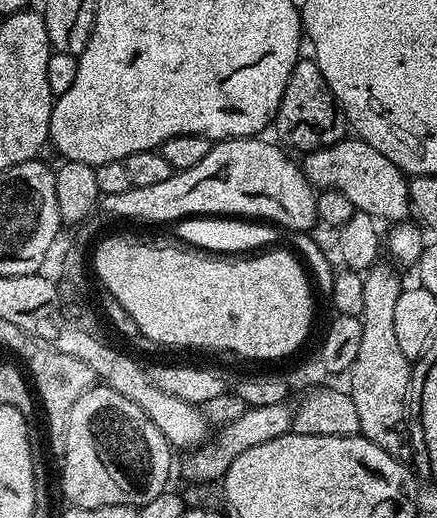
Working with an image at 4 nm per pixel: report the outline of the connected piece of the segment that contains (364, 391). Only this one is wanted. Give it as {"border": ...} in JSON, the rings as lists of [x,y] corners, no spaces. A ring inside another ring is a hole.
{"border":[[[376,263],[368,269],[363,282],[365,283],[365,307],[361,318],[363,323],[361,327],[361,347],[357,351],[357,359],[353,363],[353,367],[349,370],[349,378],[351,377],[349,392],[353,404],[357,407],[359,433],[368,437],[373,443],[380,445],[385,451],[398,454],[400,452],[399,441],[401,445],[401,437],[400,434],[398,437],[391,428],[398,421],[400,424],[404,420],[403,404],[405,403],[405,395],[407,394],[413,368],[409,358],[401,352],[401,347],[397,347],[397,330],[393,328],[393,314],[397,311],[397,299],[403,294],[405,285],[404,282],[399,282],[398,275],[383,263]]]}

